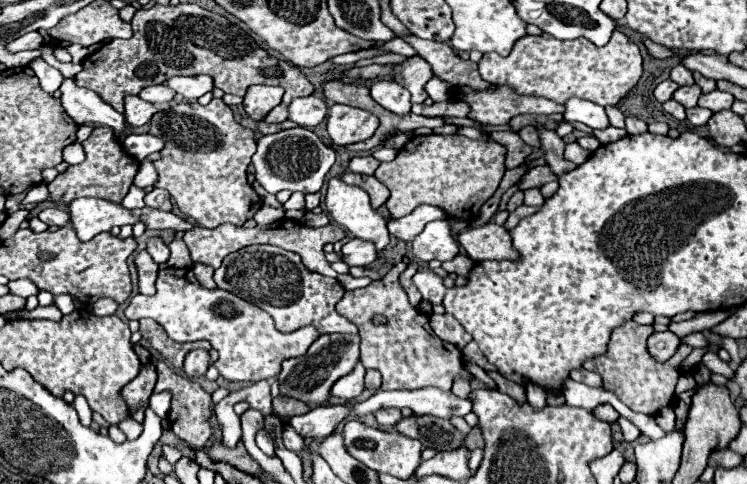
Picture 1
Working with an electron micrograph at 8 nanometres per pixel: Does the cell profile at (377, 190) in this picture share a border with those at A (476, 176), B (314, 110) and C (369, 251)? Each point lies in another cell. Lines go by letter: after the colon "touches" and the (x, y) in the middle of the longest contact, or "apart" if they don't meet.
A: touches (383, 185)
B: apart
C: apart

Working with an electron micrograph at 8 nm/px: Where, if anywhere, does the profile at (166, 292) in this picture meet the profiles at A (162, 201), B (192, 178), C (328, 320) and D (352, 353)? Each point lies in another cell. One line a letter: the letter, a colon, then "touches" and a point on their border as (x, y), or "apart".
A: apart
B: apart
C: touches (268, 313)
D: touches (295, 357)

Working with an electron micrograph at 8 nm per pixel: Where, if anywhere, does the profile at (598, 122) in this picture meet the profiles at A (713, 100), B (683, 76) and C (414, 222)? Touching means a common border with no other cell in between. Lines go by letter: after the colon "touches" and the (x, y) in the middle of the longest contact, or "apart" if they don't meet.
A: apart
B: apart
C: apart

